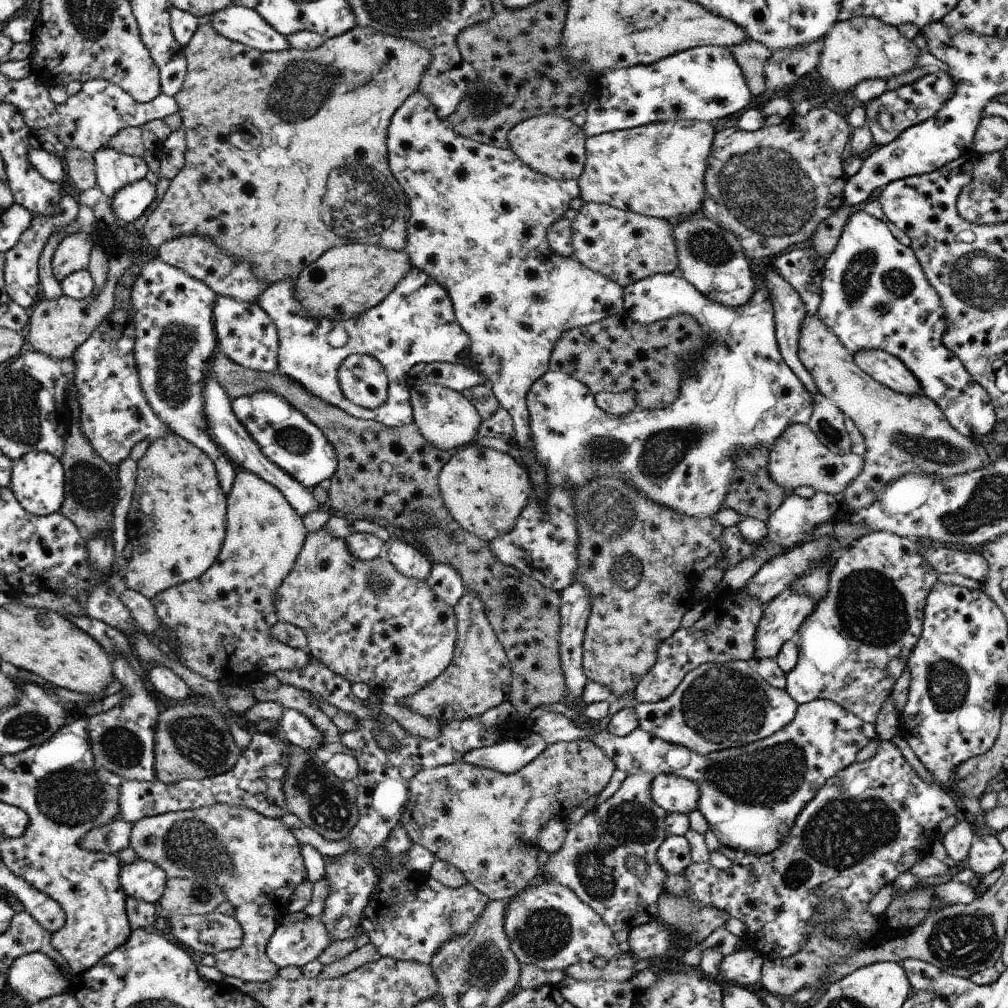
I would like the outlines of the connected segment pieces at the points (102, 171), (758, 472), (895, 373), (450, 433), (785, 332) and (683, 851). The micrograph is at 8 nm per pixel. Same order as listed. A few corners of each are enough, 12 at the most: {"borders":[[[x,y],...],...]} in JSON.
{"borders":[[[109,145],[93,155],[97,186],[109,200],[144,179],[142,157]],[[742,448],[724,507],[763,520],[784,502],[769,450]],[[860,350],[854,364],[902,394],[921,394],[916,376],[884,350]],[[412,383],[413,422],[434,448],[453,453],[482,424],[461,392]],[[775,269],[764,270],[784,362],[814,396],[819,393],[798,358],[807,314],[798,292]],[[670,835],[656,860],[666,874],[682,874],[692,863],[685,835]]]}

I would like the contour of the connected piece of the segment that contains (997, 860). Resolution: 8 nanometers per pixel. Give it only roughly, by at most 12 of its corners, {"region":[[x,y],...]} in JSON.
{"region":[[986,831],[973,838],[968,867],[977,874],[1003,868],[1007,853]]}

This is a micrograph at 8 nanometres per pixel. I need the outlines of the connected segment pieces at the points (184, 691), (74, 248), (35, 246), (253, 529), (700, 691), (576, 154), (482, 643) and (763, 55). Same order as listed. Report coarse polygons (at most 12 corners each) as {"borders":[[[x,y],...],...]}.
{"borders":[[[154,666],[145,678],[154,690],[178,703],[195,692],[166,666]],[[77,231],[65,236],[51,265],[60,283],[88,269],[94,240]],[[62,188],[52,216],[5,253],[6,294],[30,310],[40,292],[38,260],[54,232],[76,221],[79,204]],[[241,468],[222,556],[151,599],[220,688],[304,668],[273,634],[308,538]],[[749,661],[701,664],[641,729],[708,756],[768,738],[799,706]],[[536,115],[508,132],[510,150],[534,172],[578,180],[583,127]],[[480,596],[453,608],[450,666],[397,701],[441,726],[510,700],[505,648]],[[755,40],[730,48],[754,96],[766,90],[764,68],[776,50]]]}

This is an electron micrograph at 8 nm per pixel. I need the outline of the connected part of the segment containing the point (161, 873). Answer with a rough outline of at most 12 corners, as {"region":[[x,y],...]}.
{"region":[[142,859],[120,868],[128,898],[157,906],[168,874]]}

